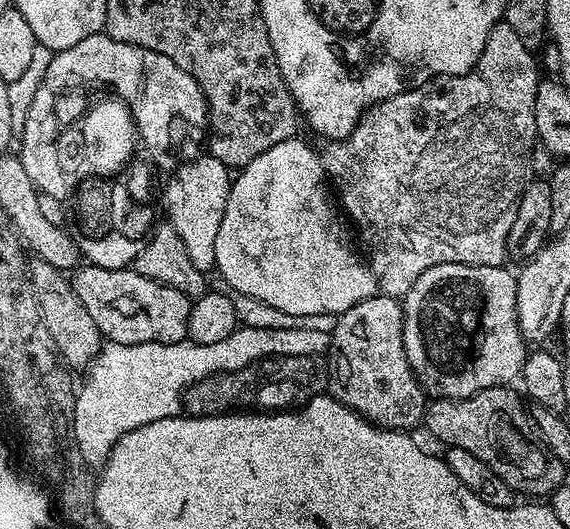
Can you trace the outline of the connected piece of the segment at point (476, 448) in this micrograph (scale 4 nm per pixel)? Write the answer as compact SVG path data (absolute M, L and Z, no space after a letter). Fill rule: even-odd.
M505 385L503 387L491 387L490 389L482 389L478 393L474 393L465 399L446 399L436 397L427 404L424 412L423 426L428 427L428 431L437 439L438 442L444 443L445 448L457 447L458 449L466 449L469 453L474 453L474 457L486 461L486 465L490 465L490 469L494 469L494 473L498 473L498 477L502 477L502 481L519 485L519 483L528 483L524 487L524 491L528 497L540 497L536 495L547 496L550 487L544 483L532 483L535 479L540 479L548 471L549 452L543 443L534 434L534 423L528 413L524 409L524 403L521 392L515 391L515 386Z

